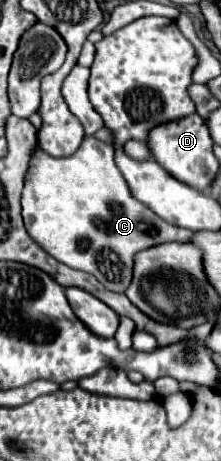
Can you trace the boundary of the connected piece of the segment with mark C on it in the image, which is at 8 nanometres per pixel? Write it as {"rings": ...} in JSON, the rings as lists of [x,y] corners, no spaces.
{"rings":[[[86,41],[78,59],[84,67],[72,69],[62,89],[66,105],[83,122],[84,141],[80,151],[66,159],[54,159],[36,147],[22,195],[22,217],[30,237],[56,261],[94,275],[108,291],[126,293],[132,281],[134,255],[138,251],[168,241],[188,243],[194,231],[166,223],[144,203],[134,199],[114,163],[113,145],[94,139],[92,132],[104,126],[86,93],[90,77],[90,69],[86,67],[92,65],[94,55],[94,43]]]}

